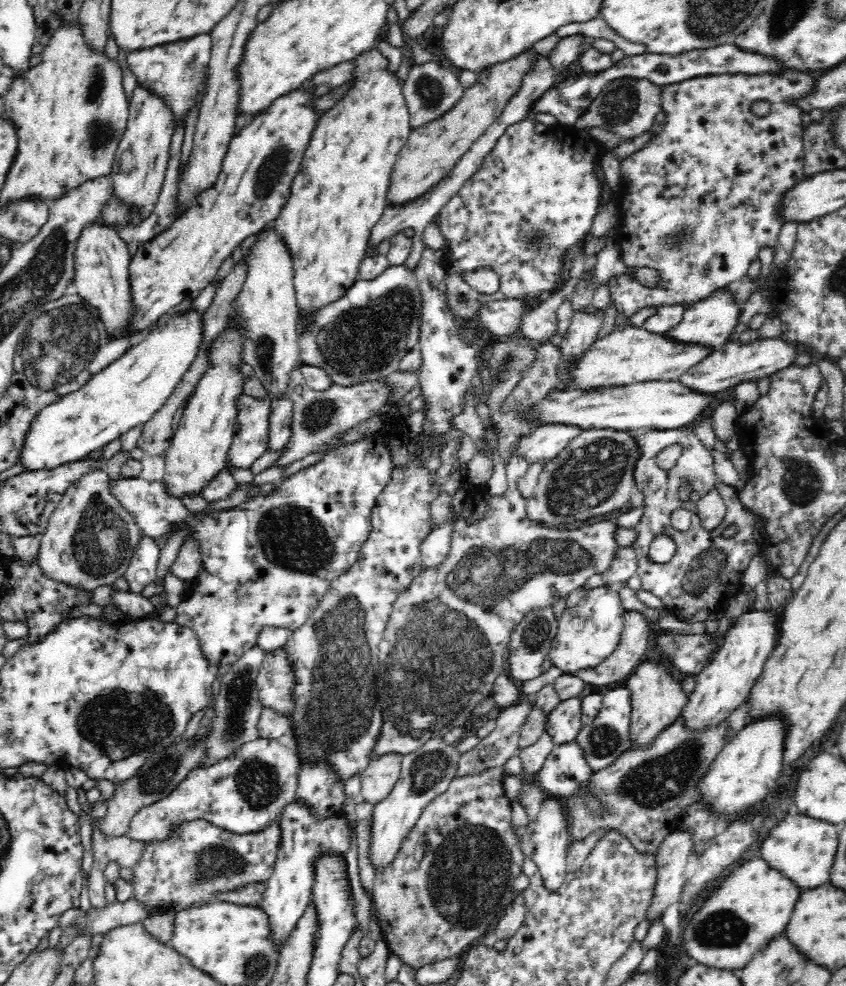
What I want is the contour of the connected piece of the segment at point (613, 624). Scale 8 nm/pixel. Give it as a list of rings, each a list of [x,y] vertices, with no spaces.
[[[602,585],[592,590],[576,589],[566,597],[565,609],[559,618],[556,636],[552,638],[548,658],[564,674],[574,675],[595,667],[616,651],[623,627],[625,609],[618,589]]]

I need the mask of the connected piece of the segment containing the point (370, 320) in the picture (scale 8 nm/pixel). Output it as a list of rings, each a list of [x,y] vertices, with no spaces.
[[[406,264],[402,266],[389,266],[378,278],[371,281],[361,281],[357,279],[352,286],[348,286],[348,290],[334,302],[322,306],[320,310],[316,310],[313,314],[312,324],[308,323],[302,334],[298,337],[298,356],[302,364],[316,366],[323,368],[326,373],[331,377],[331,380],[338,385],[349,386],[349,385],[360,385],[367,381],[378,381],[388,376],[392,372],[399,370],[399,363],[401,362],[402,356],[406,352],[413,350],[413,346],[419,342],[419,326],[420,326],[420,312],[421,312],[421,298],[420,289],[418,289],[417,280],[414,276],[413,271],[408,270]]]

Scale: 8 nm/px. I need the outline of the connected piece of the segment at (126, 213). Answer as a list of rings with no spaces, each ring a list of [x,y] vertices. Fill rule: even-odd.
[[[114,187],[108,190],[108,199],[104,206],[100,206],[100,214],[95,219],[95,224],[112,227],[116,230],[126,229],[128,225],[134,226],[140,224],[139,220],[143,216],[143,206],[135,206],[135,203],[123,202],[115,194]]]

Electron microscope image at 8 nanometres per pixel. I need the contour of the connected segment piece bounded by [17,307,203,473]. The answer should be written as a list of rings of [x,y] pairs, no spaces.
[[[192,307],[186,313],[168,314],[132,344],[120,358],[112,362],[112,365],[97,373],[85,386],[42,408],[40,413],[32,418],[20,454],[17,455],[17,460],[20,459],[20,464],[27,470],[25,472],[54,470],[57,466],[84,459],[89,453],[98,451],[106,444],[119,439],[128,430],[144,424],[158,412],[182,381],[198,354],[202,342],[200,336],[202,320],[203,317],[200,317]]]

